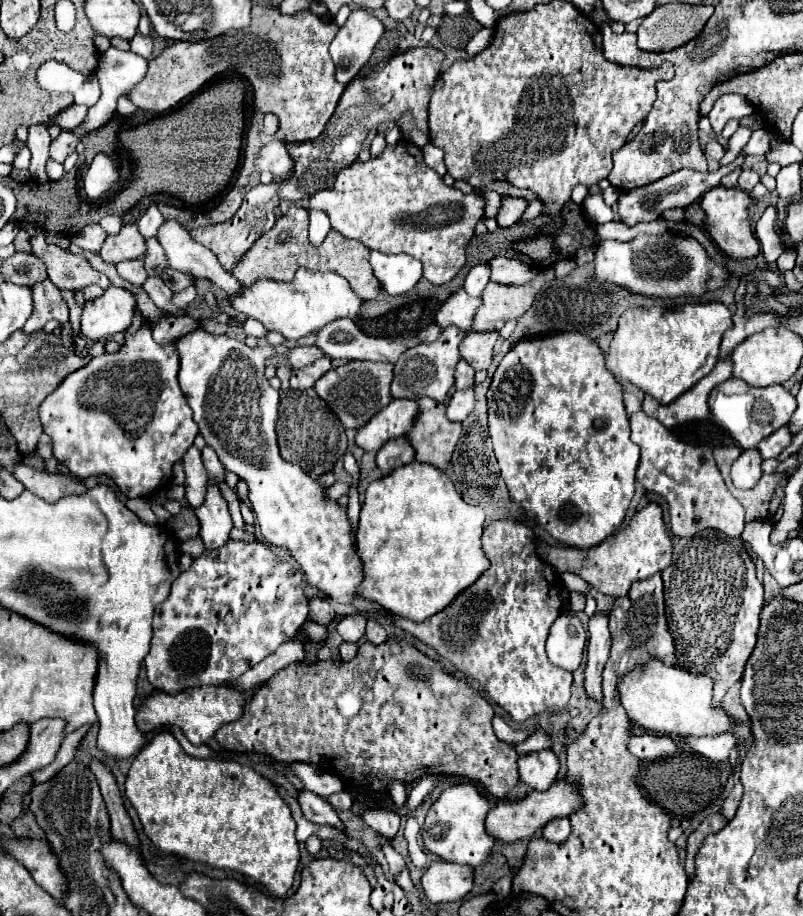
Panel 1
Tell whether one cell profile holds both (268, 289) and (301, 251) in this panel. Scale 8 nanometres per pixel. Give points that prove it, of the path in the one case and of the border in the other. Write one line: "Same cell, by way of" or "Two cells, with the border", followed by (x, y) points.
Two cells, with the border (241, 285), (253, 284), (253, 281), (256, 281), (258, 276), (263, 275), (272, 277), (274, 280), (290, 283), (300, 268), (312, 272), (335, 273)

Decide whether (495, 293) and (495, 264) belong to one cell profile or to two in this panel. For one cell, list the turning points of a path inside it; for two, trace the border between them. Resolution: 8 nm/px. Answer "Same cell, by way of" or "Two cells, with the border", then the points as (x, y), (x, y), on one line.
Two cells, with the border (490, 281), (505, 285), (527, 284), (530, 283), (537, 276), (538, 270)

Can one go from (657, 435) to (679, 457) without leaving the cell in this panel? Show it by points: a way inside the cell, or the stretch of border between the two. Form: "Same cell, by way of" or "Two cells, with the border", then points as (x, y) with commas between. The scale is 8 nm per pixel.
Same cell, by way of (678, 452)

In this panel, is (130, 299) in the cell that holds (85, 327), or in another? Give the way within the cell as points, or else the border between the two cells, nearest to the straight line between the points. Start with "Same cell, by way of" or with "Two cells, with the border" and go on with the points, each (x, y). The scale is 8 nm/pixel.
Same cell, by way of (98, 327), (123, 309)

